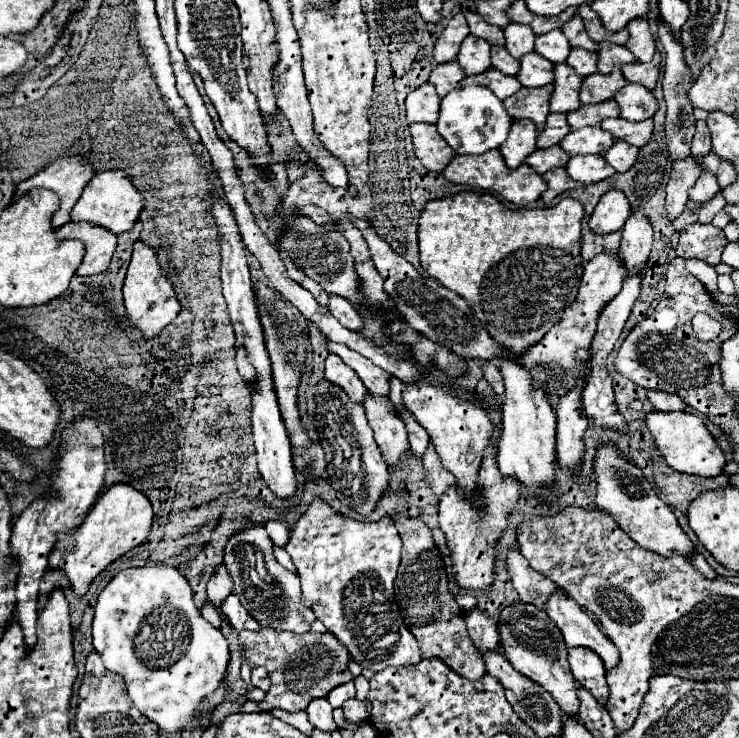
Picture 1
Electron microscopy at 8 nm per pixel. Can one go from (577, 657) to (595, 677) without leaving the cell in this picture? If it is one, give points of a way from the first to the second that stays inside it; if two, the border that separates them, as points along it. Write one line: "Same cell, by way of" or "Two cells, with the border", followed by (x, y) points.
Same cell, by way of (586, 671)

